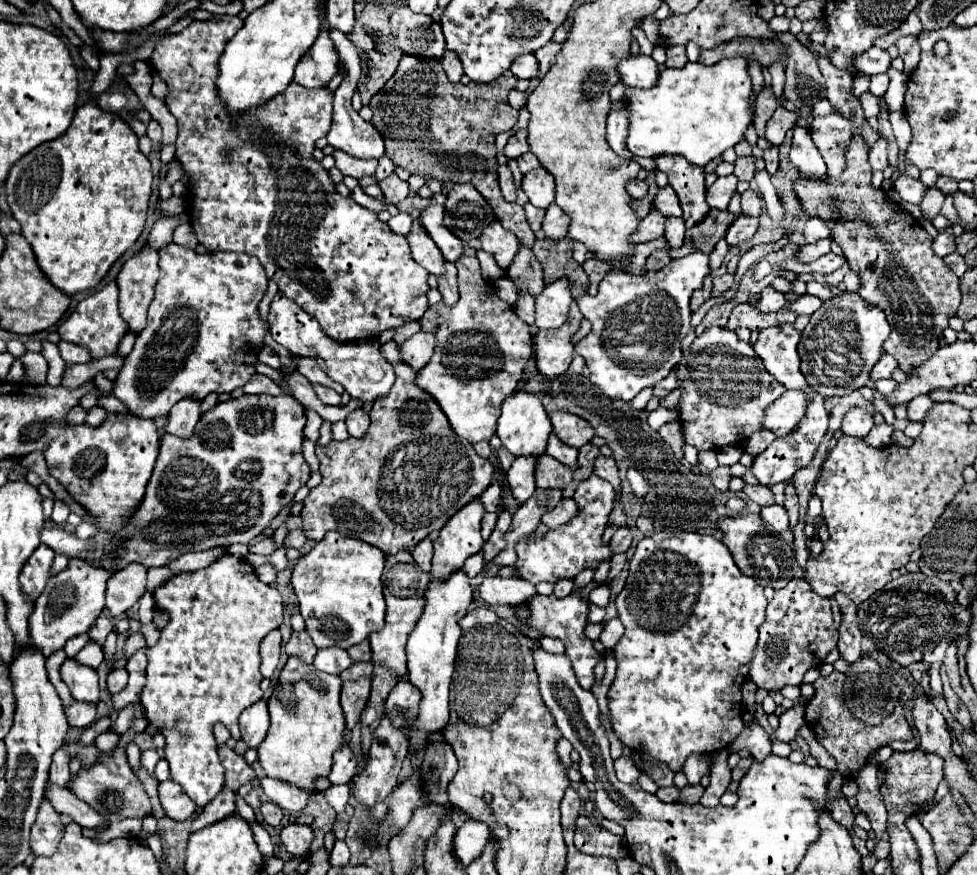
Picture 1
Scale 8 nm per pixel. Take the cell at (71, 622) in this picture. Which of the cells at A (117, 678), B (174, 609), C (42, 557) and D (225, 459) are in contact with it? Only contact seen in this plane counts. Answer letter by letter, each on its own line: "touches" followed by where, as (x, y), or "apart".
A: apart
B: apart
C: touches (42, 590)
D: touches (91, 565)

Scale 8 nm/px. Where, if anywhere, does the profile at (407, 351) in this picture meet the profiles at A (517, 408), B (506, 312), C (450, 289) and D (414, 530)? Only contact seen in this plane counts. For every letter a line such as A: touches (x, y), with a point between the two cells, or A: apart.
A: apart
B: touches (433, 349)
C: apart
D: touches (403, 361)

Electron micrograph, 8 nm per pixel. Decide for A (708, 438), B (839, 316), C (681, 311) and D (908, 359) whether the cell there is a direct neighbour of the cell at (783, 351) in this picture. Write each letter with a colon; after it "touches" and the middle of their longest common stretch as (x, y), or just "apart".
A: touches (770, 373)
B: touches (799, 360)
C: apart
D: apart

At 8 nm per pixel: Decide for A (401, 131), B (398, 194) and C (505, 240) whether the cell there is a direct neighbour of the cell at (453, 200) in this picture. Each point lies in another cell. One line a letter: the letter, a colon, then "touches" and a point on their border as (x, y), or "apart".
A: touches (478, 193)
B: apart
C: touches (484, 226)

